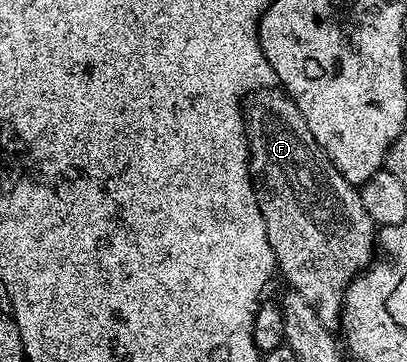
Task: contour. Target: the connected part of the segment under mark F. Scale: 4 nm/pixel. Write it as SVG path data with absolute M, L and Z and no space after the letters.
M262 87L260 91L251 92L245 100L243 119L247 122L247 141L251 144L251 184L255 190L257 205L261 209L261 217L265 217L265 233L269 233L269 245L273 245L278 274L280 276L283 274L287 278L286 286L290 290L301 293L301 297L305 297L305 301L309 301L309 305L313 305L313 313L317 313L317 317L321 317L325 326L334 328L340 322L343 313L343 298L347 287L360 273L368 270L376 258L377 225L369 217L369 213L365 213L365 205L361 201L356 184L345 181L345 177L341 177L341 173L337 173L333 161L329 161L329 157L321 149L321 145L317 145L317 141L313 141L313 133L309 133L309 125L305 125L305 117L301 117L301 109L297 109L297 105L282 90L275 87Z

